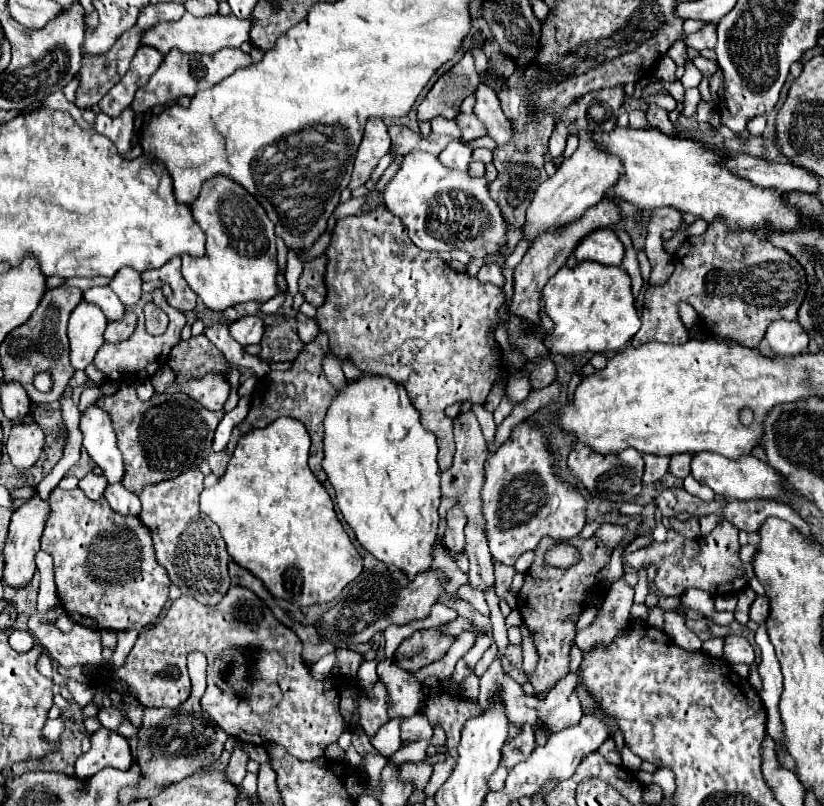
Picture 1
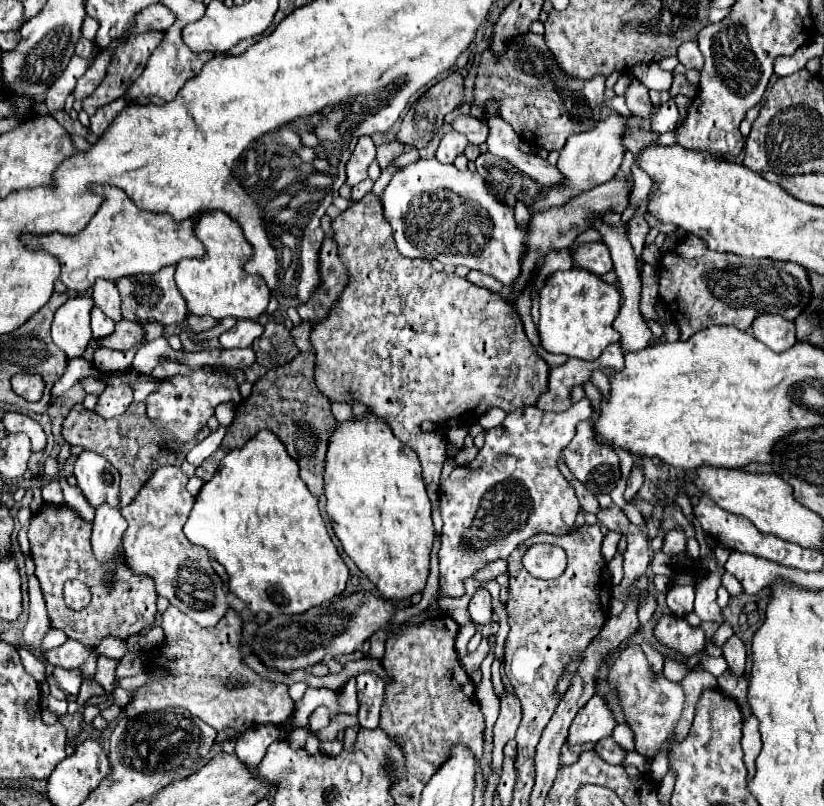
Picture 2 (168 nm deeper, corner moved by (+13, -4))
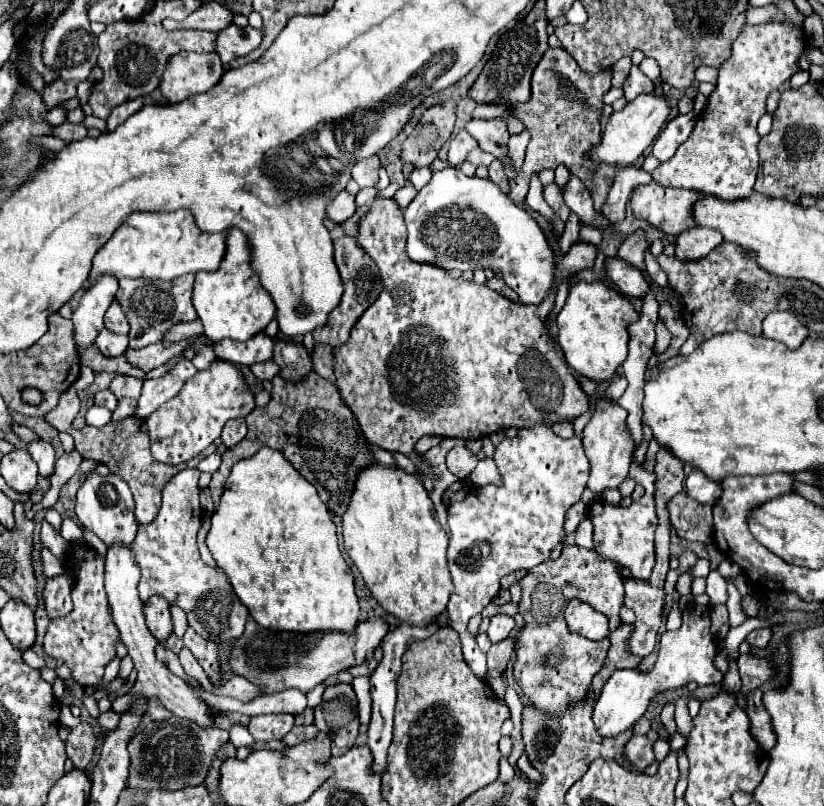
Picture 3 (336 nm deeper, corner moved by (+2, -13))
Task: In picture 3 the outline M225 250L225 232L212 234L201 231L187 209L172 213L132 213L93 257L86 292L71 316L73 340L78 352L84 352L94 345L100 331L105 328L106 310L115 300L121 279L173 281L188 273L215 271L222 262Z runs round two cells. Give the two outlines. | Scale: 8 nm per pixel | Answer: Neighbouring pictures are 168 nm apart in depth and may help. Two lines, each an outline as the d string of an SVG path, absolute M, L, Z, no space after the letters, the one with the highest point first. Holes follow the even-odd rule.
M187 209L172 213L135 212L125 218L112 237L96 252L87 287L93 286L104 275L117 281L123 278L173 281L188 273L215 271L222 262L225 250L225 232L212 234L201 231Z
M104 275L93 286L86 287L80 304L72 313L73 340L78 352L84 352L95 344L100 331L105 328L104 317L118 292L119 281Z

